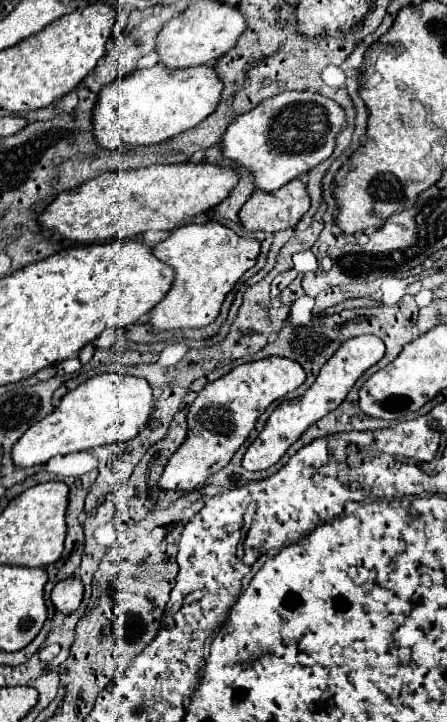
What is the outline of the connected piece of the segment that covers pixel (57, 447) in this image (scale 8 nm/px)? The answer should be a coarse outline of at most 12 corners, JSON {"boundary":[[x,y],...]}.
{"boundary":[[98,374],[12,446],[14,466],[132,440],[148,382]]}

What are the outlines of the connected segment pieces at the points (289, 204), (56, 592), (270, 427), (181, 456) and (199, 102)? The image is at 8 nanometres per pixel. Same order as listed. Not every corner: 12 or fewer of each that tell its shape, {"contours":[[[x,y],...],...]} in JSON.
{"contours":[[[296,178],[274,194],[256,190],[238,218],[248,232],[296,226],[308,208]],[[78,576],[54,586],[56,610],[70,614],[80,606],[84,594]],[[374,334],[342,342],[304,396],[284,400],[248,446],[250,472],[276,464],[384,356]],[[240,364],[188,408],[158,486],[190,492],[230,462],[258,416],[306,372]],[[162,64],[104,86],[104,150],[154,146],[220,102],[212,66]]]}

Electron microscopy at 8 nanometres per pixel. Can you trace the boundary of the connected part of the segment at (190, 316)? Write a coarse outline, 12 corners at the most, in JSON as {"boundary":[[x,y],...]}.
{"boundary":[[216,220],[152,248],[174,268],[154,330],[204,328],[260,242]]}

